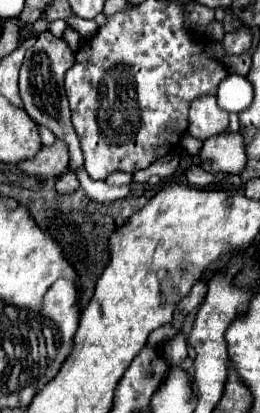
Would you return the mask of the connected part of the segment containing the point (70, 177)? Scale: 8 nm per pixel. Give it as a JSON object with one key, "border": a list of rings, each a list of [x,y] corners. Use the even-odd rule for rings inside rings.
{"border":[[[66,171],[60,177],[56,177],[54,187],[56,187],[58,193],[74,193],[80,187],[80,183],[78,183],[78,179],[76,179],[76,175],[72,171]]]}

